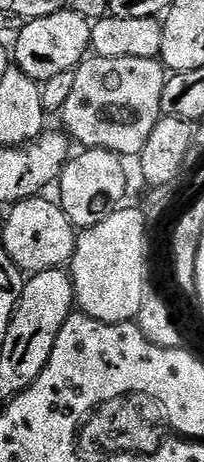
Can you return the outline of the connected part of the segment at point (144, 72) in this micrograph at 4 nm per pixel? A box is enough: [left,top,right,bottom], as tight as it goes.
[59,56,167,155]

